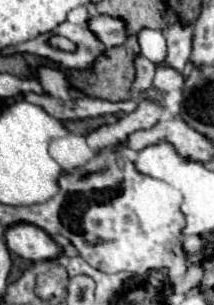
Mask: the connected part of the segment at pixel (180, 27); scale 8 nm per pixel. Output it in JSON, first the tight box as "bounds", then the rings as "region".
{"bounds":[164,19,194,71],"region":[[[176,19],[174,23],[178,25],[170,25],[164,33],[166,33],[166,41],[168,41],[168,57],[166,57],[166,65],[172,65],[174,69],[182,71],[186,61],[190,59],[192,53],[192,39],[194,39],[194,31],[192,25],[182,23],[180,19]]]}

